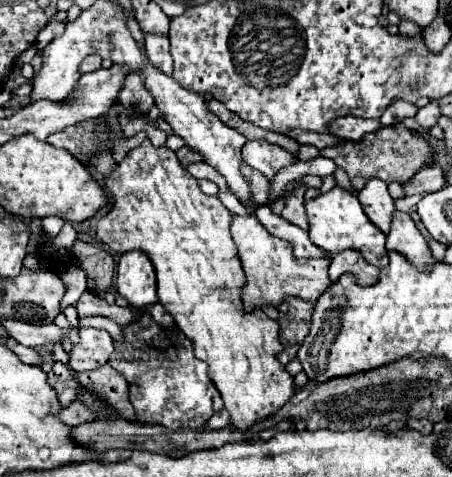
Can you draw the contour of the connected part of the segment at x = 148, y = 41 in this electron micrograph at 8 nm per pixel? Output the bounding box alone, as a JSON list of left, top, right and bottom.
[144,33,172,73]

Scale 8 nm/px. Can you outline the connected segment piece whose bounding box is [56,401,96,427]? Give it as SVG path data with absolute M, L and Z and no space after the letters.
M72 401L68 407L62 407L56 417L74 427L74 425L80 425L80 423L86 423L86 421L94 421L96 417L92 417L92 413L88 413L88 409L84 409L84 405L80 405L80 401Z

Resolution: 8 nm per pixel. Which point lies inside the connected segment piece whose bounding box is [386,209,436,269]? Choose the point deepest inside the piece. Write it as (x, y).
(404, 236)

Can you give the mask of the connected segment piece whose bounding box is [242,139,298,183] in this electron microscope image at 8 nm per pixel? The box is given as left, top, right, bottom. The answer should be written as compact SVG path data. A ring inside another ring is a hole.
M260 139L258 141L246 141L246 145L242 147L242 157L252 169L260 171L270 183L274 181L274 177L280 169L298 161L290 151L282 149L280 145L260 141Z

